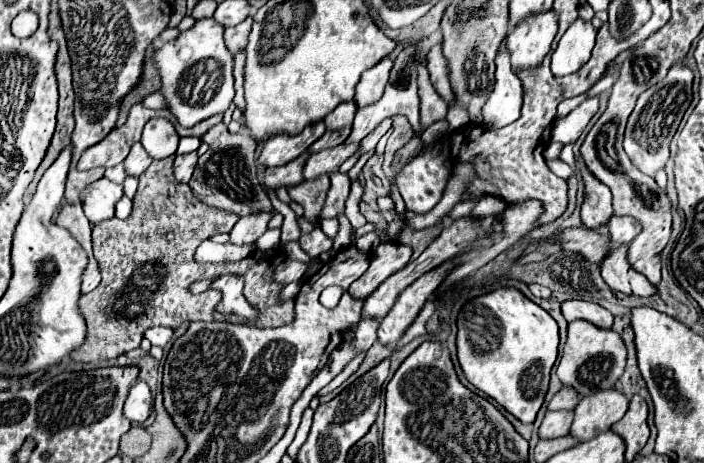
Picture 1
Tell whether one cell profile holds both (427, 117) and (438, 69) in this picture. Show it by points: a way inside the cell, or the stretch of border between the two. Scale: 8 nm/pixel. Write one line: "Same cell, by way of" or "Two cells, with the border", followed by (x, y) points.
Two cells, with the border (425, 61), (431, 83), (436, 88), (437, 93), (449, 105)

